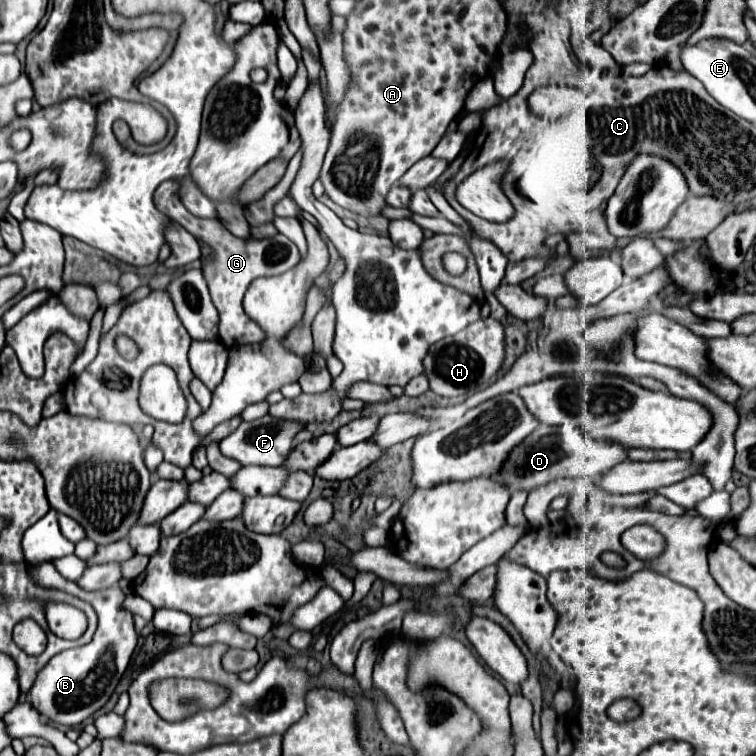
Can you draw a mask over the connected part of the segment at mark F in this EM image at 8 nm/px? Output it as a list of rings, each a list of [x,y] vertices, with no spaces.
[[[265,414],[263,418],[257,418],[253,422],[243,422],[233,434],[229,434],[219,444],[219,450],[223,452],[223,456],[229,456],[229,458],[241,462],[243,466],[249,466],[249,464],[283,466],[287,462],[287,456],[295,450],[295,446],[297,446],[295,436],[301,430],[305,430],[305,426],[301,426],[301,422],[279,420],[279,418],[273,418],[271,414]]]

